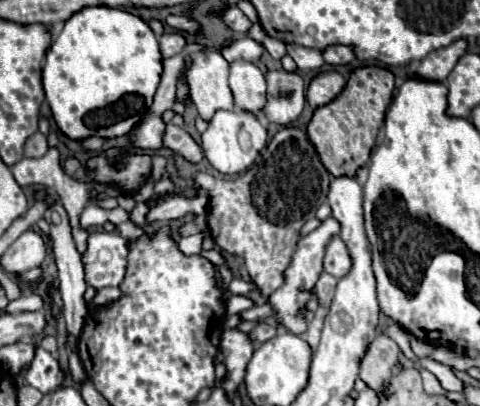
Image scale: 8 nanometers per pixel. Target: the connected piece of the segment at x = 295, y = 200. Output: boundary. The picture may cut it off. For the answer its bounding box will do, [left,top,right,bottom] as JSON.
[197,125,331,297]

